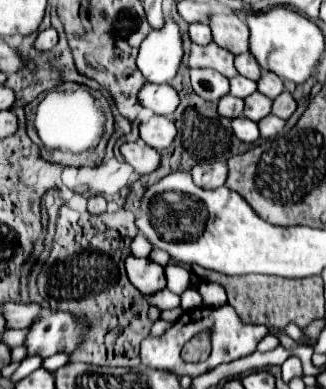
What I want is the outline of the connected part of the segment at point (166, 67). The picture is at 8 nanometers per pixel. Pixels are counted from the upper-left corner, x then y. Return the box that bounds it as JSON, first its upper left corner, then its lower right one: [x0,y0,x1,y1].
[137,16,185,84]

